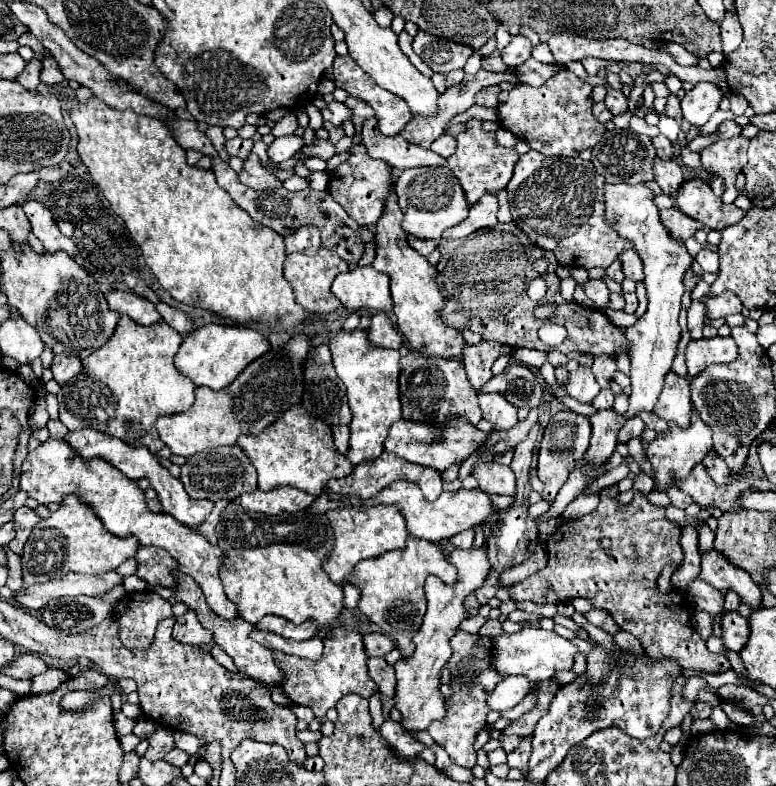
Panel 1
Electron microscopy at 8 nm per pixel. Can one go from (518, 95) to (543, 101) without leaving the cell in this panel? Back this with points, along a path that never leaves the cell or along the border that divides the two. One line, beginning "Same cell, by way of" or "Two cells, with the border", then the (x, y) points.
Same cell, by way of (530, 97)

